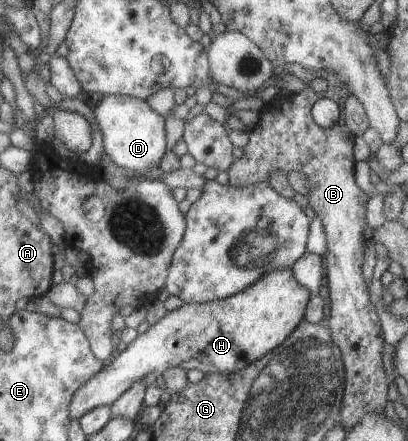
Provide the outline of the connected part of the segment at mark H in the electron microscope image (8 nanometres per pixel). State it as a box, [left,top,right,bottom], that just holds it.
[68,267,310,420]

